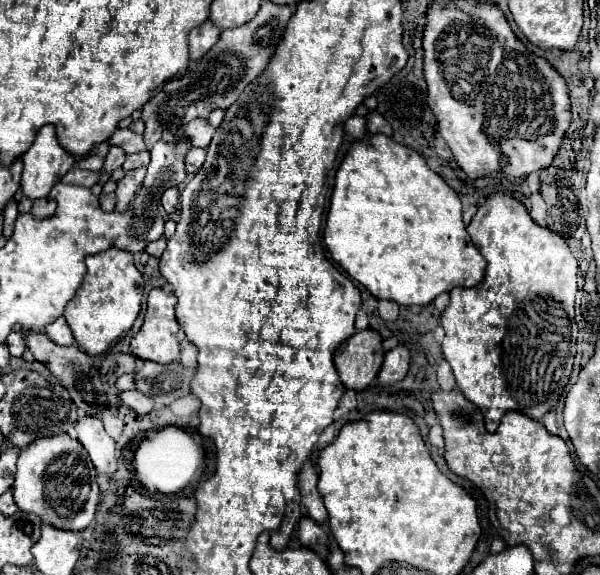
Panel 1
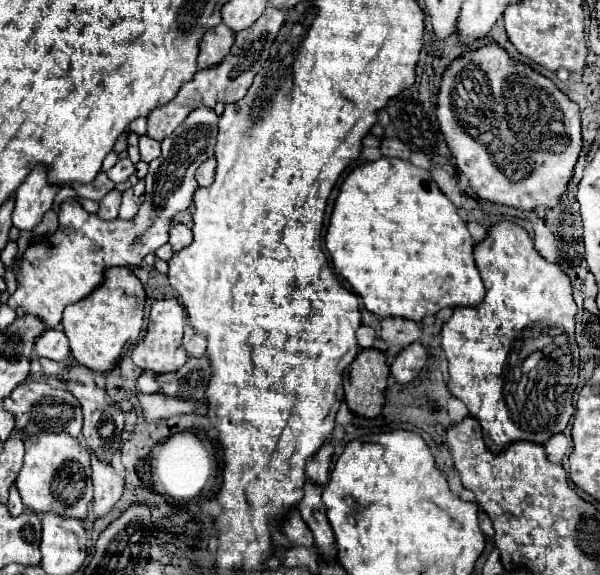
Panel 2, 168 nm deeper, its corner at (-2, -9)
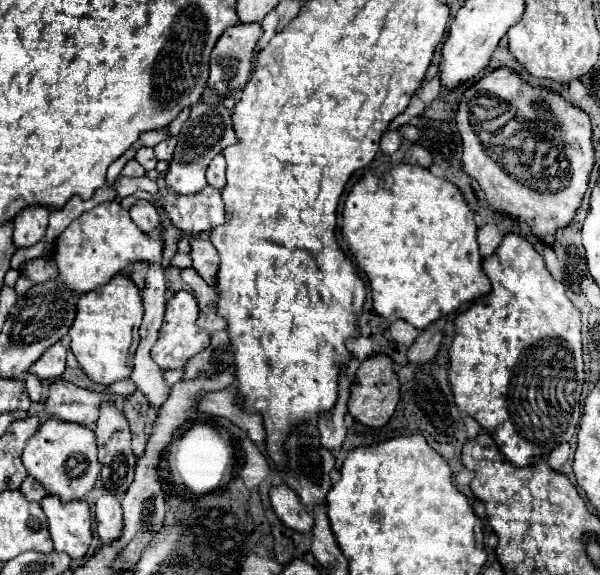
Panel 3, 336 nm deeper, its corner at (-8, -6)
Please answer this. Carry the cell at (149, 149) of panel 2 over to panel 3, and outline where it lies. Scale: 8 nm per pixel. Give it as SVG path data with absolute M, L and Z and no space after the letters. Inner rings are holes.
M166 138L162 140L158 146L154 146L154 152L156 152L156 158L158 160L170 160L172 158L172 150L176 146L176 138Z

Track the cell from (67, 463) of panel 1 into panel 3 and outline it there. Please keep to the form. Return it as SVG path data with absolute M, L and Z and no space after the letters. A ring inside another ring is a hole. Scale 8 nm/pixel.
M56 418L46 420L38 432L28 440L22 462L28 476L38 480L48 494L60 496L62 502L72 502L84 498L96 484L100 474L100 464L96 460L96 438L86 426L76 426L74 422L60 422Z

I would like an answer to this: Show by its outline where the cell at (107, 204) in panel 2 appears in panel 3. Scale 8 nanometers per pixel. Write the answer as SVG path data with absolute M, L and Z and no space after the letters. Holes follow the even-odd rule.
M206 186L200 194L192 198L178 198L178 194L166 194L164 200L160 196L140 192L122 198L120 206L128 210L136 200L150 200L152 204L164 206L166 214L174 222L176 228L188 234L198 234L198 232L210 232L212 228L220 226L224 222L224 202L220 198L220 192Z

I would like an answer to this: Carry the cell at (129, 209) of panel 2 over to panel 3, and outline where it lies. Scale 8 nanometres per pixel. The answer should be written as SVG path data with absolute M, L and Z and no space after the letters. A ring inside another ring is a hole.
M138 200L132 208L130 208L130 218L138 224L138 228L142 228L144 232L154 230L160 224L160 216L156 212L156 208L148 202L148 200Z

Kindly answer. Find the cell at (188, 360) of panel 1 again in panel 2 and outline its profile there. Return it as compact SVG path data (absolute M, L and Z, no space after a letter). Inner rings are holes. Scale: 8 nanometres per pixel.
M188 325L184 333L184 349L188 351L190 357L202 357L206 353L206 337L202 337L200 333L194 333L194 329L190 329Z

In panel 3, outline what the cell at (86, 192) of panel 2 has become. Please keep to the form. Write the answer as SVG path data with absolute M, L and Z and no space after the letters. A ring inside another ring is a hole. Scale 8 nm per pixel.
M118 176L116 182L112 182L112 184L108 184L108 186L116 190L118 198L130 196L130 194L134 194L136 190L146 190L146 192L150 192L150 194L156 194L156 192L158 192L156 182L150 180L150 178L146 178L146 176L142 176L142 178L124 178L124 176Z

